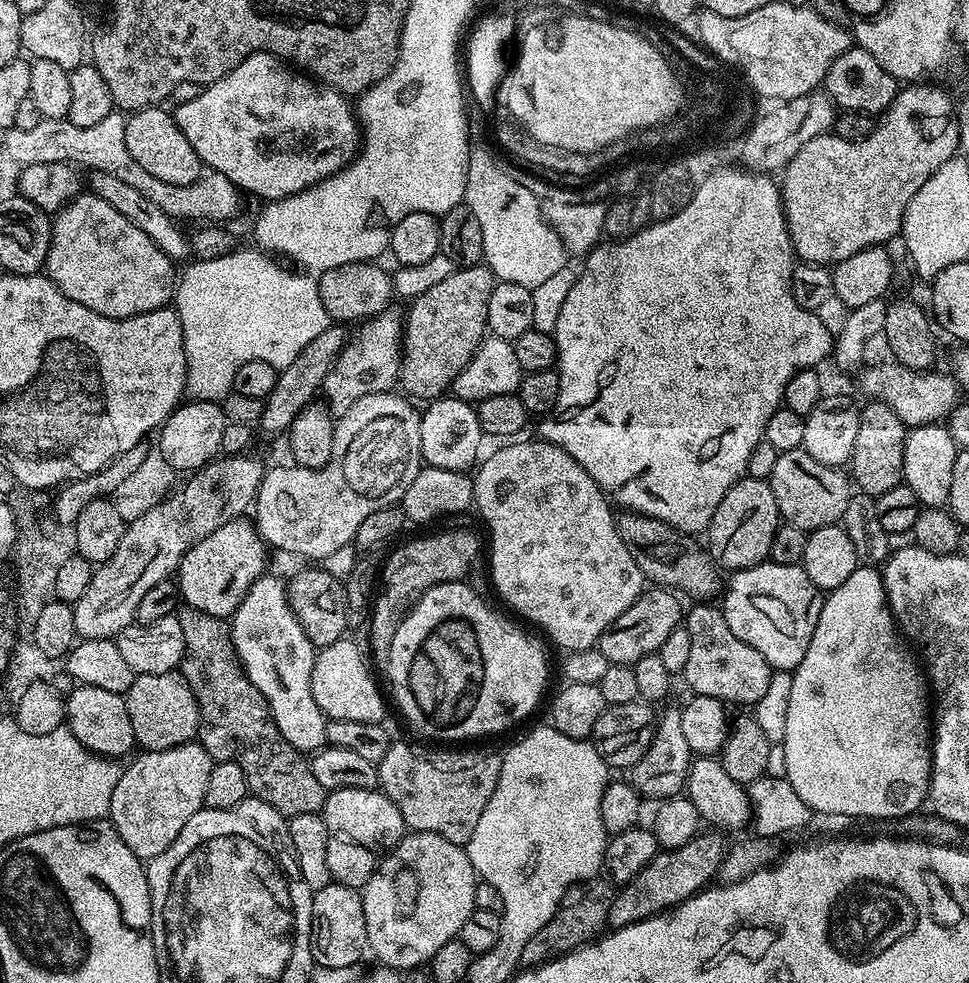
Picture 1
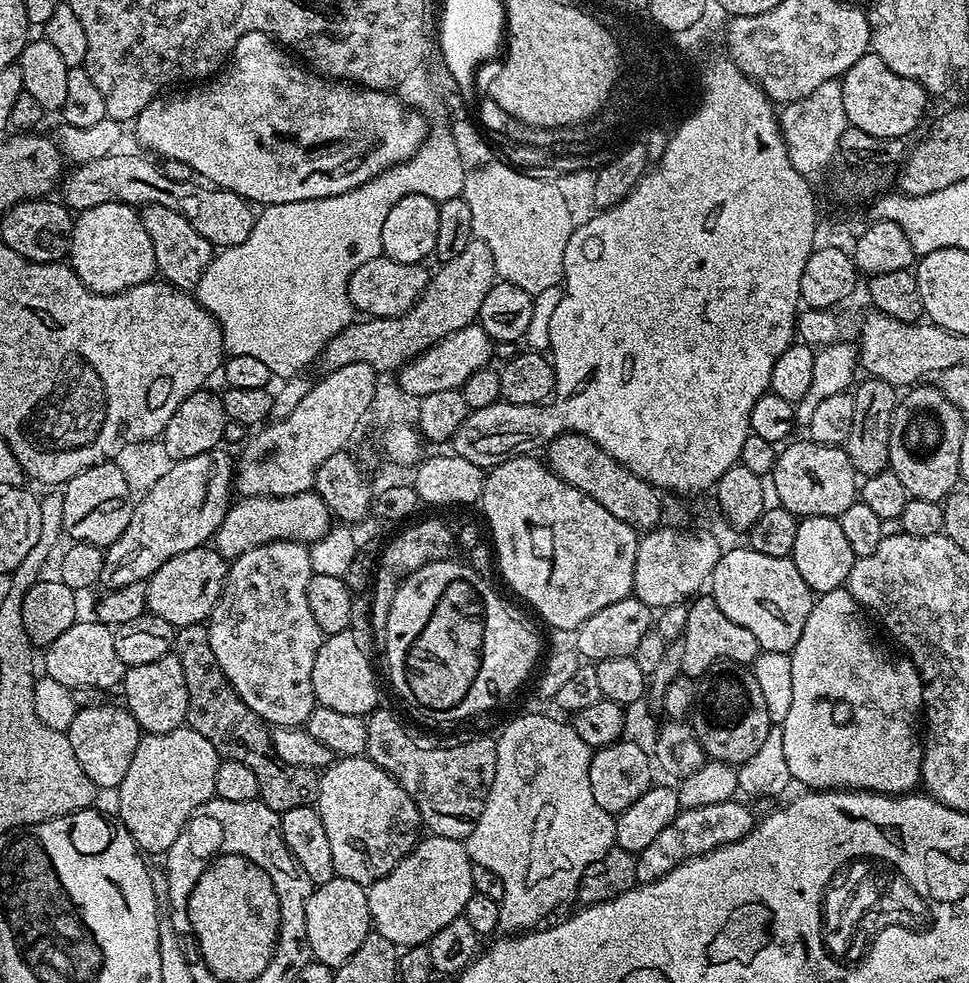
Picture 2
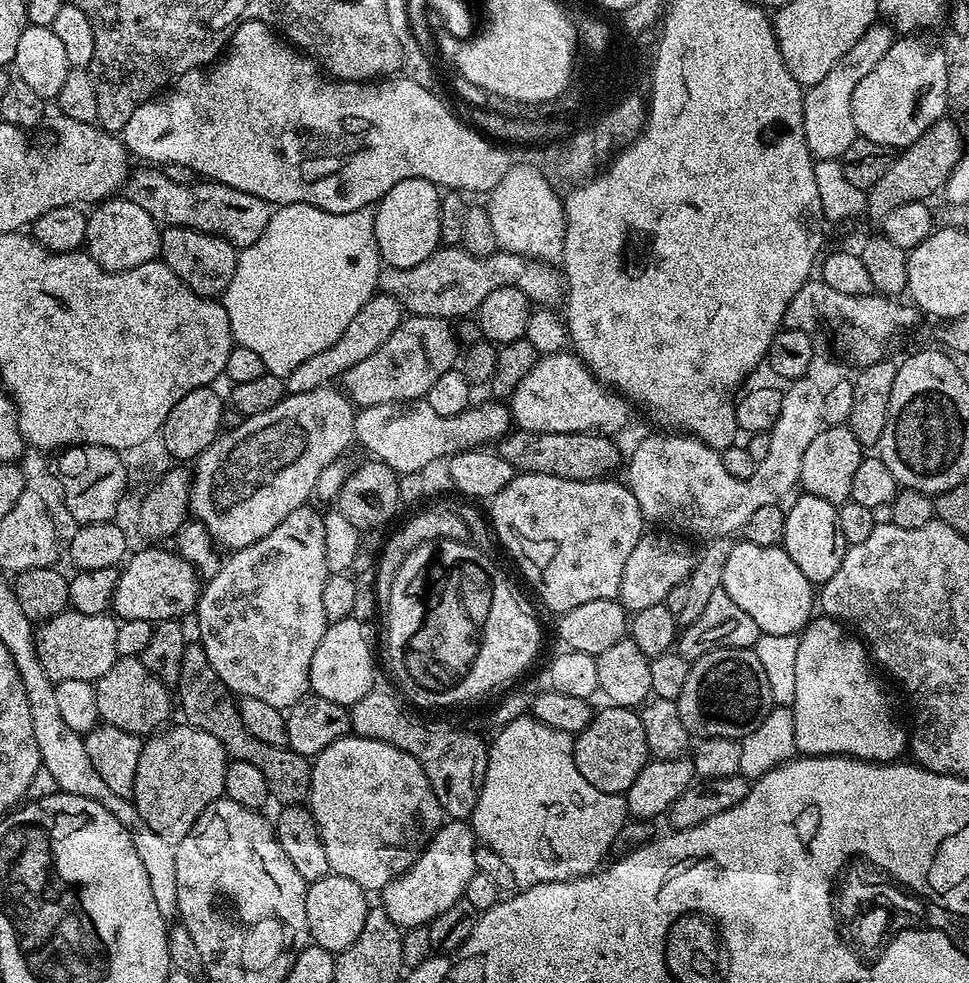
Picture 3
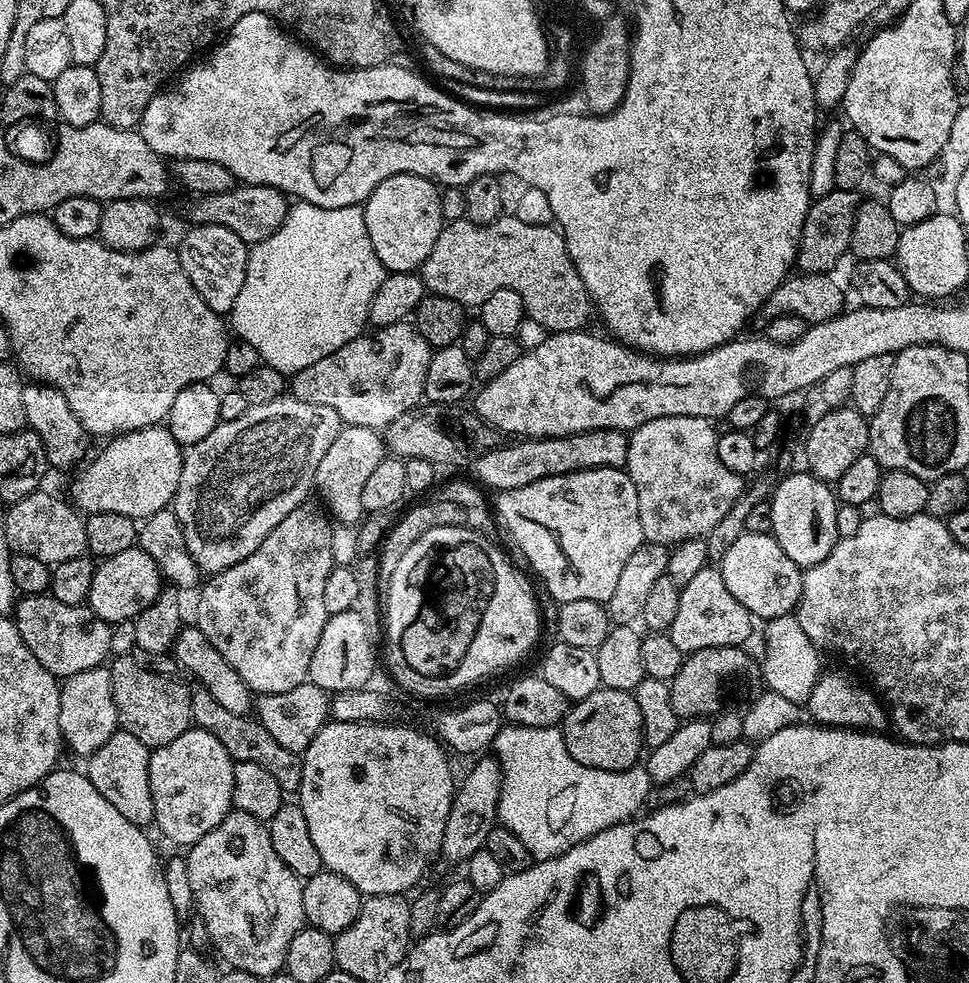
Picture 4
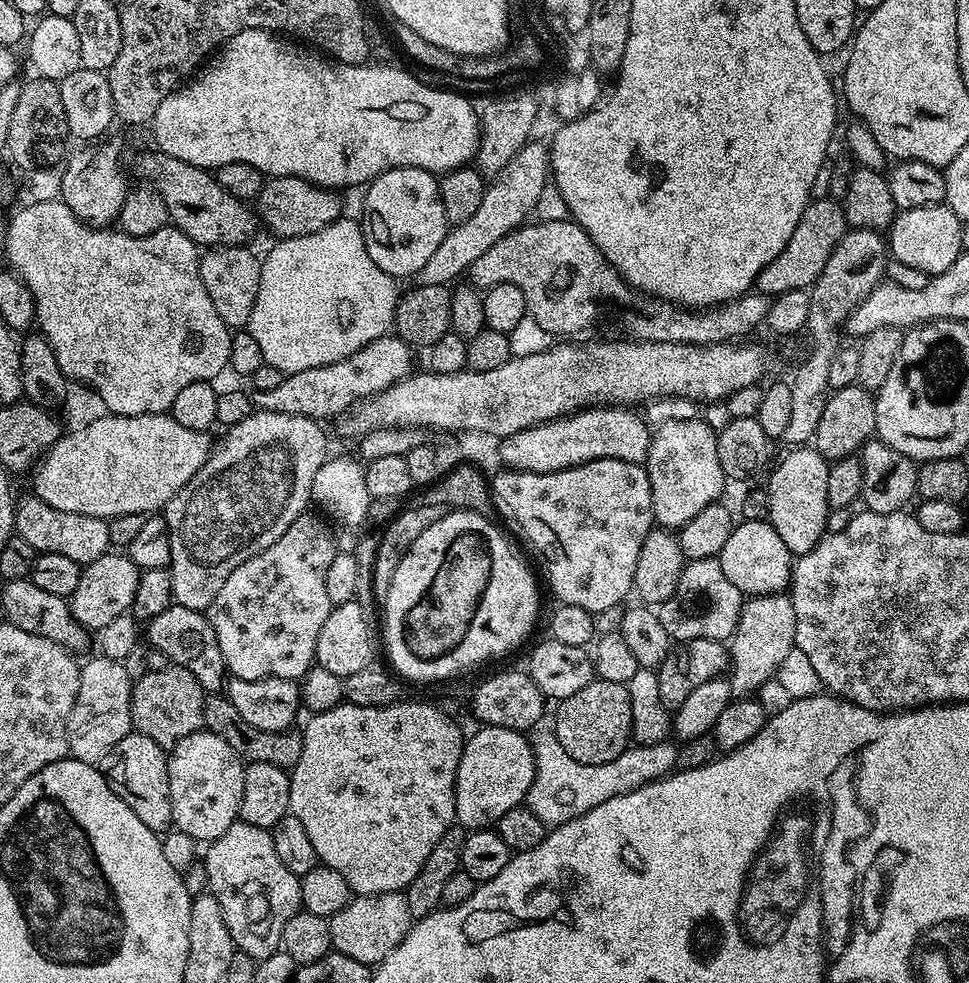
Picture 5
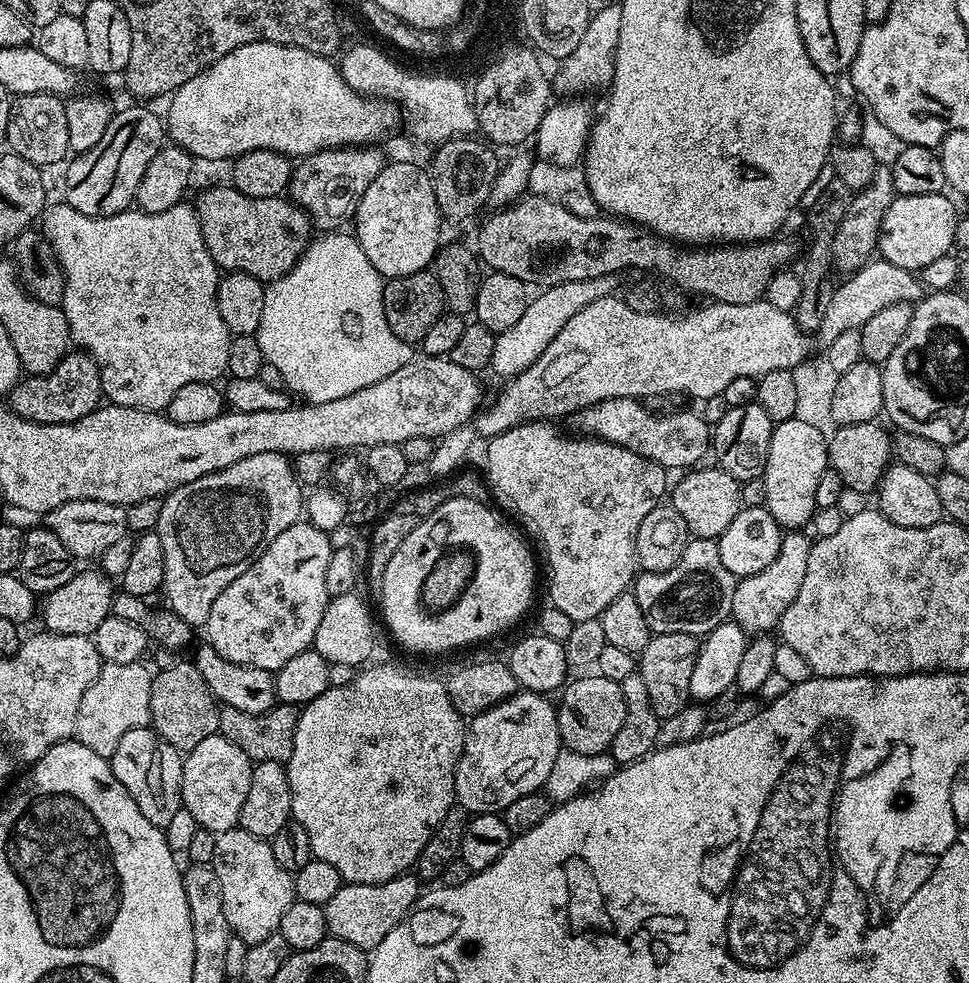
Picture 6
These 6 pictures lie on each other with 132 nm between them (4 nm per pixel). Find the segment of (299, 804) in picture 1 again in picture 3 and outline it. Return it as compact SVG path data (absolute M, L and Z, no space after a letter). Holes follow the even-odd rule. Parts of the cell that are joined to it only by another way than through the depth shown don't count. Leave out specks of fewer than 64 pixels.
M188 642L184 645L180 673L175 682L180 688L178 708L184 711L187 727L197 728L206 734L214 734L224 747L225 753L233 760L250 762L266 777L266 786L273 797L280 799L281 805L304 804L312 789L312 764L309 757L299 756L297 752L285 746L270 746L270 742L261 742L254 738L246 726L242 726L242 714L237 697L214 674L214 666L210 666L210 658L206 658L206 650L199 642Z

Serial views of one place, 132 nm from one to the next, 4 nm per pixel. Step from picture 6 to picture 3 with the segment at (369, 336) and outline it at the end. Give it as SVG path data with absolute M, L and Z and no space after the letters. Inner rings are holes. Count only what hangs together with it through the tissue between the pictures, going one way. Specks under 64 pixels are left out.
M285 204L277 207L272 213L266 230L262 230L262 238L258 238L258 242L254 242L249 248L243 249L237 255L236 273L234 278L230 278L230 286L226 286L226 290L222 294L222 303L230 318L233 341L241 348L254 350L254 354L258 354L258 358L262 358L265 372L275 376L287 377L296 366L305 362L306 358L310 358L314 354L321 354L322 350L334 346L338 342L338 338L342 336L343 331L346 330L346 326L353 321L354 314L358 313L358 310L366 305L367 300L378 292L382 261L378 242L374 238L373 213L368 208L359 208L346 213L346 222L342 222L342 214L340 214L340 222L336 222L336 224L334 224L334 220L326 220L326 213L326 210L315 208L309 204Z

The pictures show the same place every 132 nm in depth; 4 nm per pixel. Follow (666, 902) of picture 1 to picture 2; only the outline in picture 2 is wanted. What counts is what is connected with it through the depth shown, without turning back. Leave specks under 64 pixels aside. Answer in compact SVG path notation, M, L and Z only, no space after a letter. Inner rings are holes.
M733 798L726 802L714 802L712 806L698 806L697 808L685 808L666 826L666 830L660 831L636 856L636 879L641 884L649 884L658 878L662 878L670 870L674 870L684 860L690 860L694 856L704 856L707 852L714 851L727 844L738 842L750 830L756 827L757 817L743 804L743 799Z

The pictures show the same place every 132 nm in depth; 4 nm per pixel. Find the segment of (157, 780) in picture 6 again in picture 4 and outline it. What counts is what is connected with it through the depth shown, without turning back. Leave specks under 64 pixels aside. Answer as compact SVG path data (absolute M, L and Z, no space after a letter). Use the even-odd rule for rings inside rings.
M118 730L106 738L106 742L102 742L102 746L98 746L98 750L94 750L94 754L86 760L86 775L94 790L98 790L98 794L102 794L102 798L106 798L106 802L110 802L110 806L114 806L114 810L126 818L126 822L141 826L151 825L156 819L150 788L151 757L150 749L138 742L134 734Z

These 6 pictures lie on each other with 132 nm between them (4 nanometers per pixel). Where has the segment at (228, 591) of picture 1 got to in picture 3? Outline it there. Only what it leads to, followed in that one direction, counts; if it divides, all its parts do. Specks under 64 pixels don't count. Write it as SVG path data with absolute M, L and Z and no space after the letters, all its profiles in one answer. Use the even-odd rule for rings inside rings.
M164 546L146 547L150 548L144 548L141 552L136 553L133 551L120 568L120 577L118 586L114 590L111 611L121 621L159 622L184 618L184 615L187 612L189 615L195 609L196 603L200 601L202 581L196 575L196 568L190 566L190 562L183 560L175 551L167 552L162 548Z

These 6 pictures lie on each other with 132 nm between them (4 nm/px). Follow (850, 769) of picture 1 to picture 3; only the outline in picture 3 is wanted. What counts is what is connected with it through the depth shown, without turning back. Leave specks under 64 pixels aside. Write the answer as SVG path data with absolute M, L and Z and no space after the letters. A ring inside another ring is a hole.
M835 618L813 619L799 633L799 638L794 702L790 705L793 714L793 738L797 749L805 756L853 756L855 760L866 760L873 764L899 761L903 757L900 755L909 747L910 736L905 725L903 728L896 721L892 700L880 681L881 673L874 667L865 641L853 635Z

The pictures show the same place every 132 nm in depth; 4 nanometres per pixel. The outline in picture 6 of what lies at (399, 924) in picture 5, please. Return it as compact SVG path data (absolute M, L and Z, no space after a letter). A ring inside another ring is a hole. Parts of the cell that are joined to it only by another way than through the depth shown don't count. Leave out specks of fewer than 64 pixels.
M412 874L395 876L377 884L341 883L338 894L334 894L334 898L322 906L326 914L328 935L365 950L377 948L382 938L386 938L386 934L390 934L390 930L394 930L394 926L401 924L405 916L413 911L421 895L421 881Z

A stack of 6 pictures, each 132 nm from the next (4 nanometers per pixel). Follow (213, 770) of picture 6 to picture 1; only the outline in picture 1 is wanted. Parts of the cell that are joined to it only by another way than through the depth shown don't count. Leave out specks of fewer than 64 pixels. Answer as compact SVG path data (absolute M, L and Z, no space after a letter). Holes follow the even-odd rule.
M198 742L174 746L170 750L141 751L139 755L132 765L124 768L122 778L118 778L108 816L122 842L147 862L162 854L162 850L182 834L182 826L204 807L206 781L214 761Z

